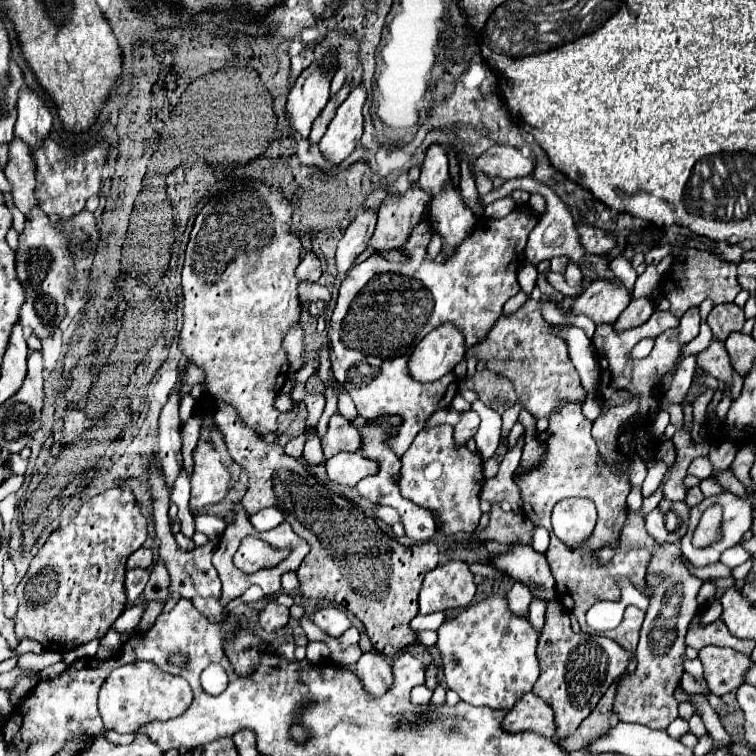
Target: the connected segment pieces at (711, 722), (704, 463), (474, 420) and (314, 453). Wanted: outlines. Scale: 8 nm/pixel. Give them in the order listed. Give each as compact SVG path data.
M689 695L689 697L700 711L701 719L703 719L707 731L717 739L717 745L719 747L729 747L733 743L733 739L725 731L718 713L709 705L705 695Z
M701 456L695 458L691 462L687 473L688 475L693 475L702 480L708 478L711 475L712 470L713 468L708 456Z
M473 409L463 413L461 421L455 425L455 435L453 435L457 445L465 445L467 439L471 439L475 435L477 427L479 427L479 415Z
M305 429L307 431L307 443L305 443L305 451L303 451L303 459L307 459L309 463L321 463L323 459L323 451L321 451L321 443L317 437L315 429Z

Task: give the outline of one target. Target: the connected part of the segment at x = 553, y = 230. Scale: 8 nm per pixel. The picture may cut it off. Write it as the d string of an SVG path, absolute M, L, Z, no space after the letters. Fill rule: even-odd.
M529 175L529 177L509 179L509 181L503 183L503 187L493 189L493 191L487 193L487 195L479 195L479 201L481 201L481 205L485 207L485 205L493 203L495 199L501 199L501 197L511 195L515 189L523 189L523 191L531 191L531 193L541 193L541 195L545 197L545 201L547 201L547 211L551 211L551 219L539 221L539 223L535 225L535 229L529 233L527 247L525 247L525 259L527 259L529 263L537 265L537 263L543 261L543 259L553 259L553 257L557 257L557 255L565 255L565 257L573 259L573 261L579 265L579 263L581 263L581 261L579 261L579 259L581 259L581 245L579 245L579 241L577 241L575 221L573 221L573 217L571 217L567 205L557 197L557 193L555 193L551 187L547 187L545 183L537 181L533 175Z

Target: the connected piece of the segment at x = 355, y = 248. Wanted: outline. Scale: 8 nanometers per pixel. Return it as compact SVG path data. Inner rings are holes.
M363 209L347 227L343 239L337 245L337 269L339 273L347 273L351 263L359 253L365 251L369 237L373 235L377 221L377 213L373 209Z

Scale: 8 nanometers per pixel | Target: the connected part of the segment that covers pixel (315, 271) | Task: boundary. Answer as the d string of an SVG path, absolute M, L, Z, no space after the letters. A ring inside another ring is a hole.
M307 253L297 267L297 279L299 281L319 281L319 277L321 277L321 261L317 259L315 253Z

